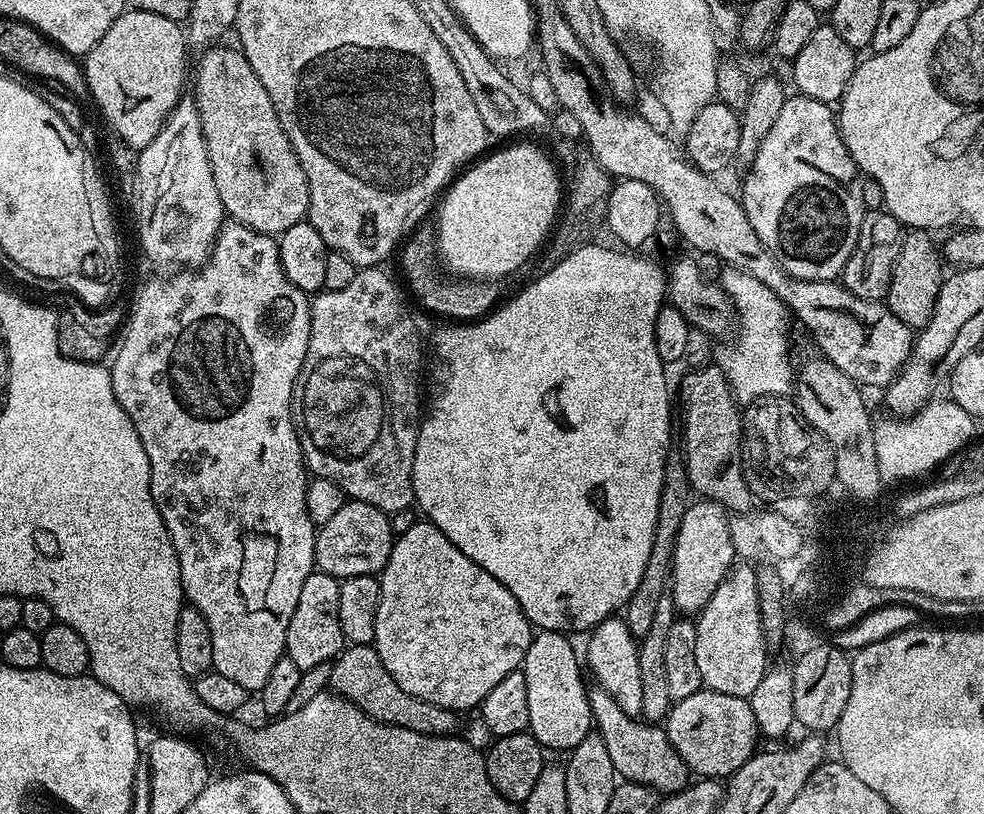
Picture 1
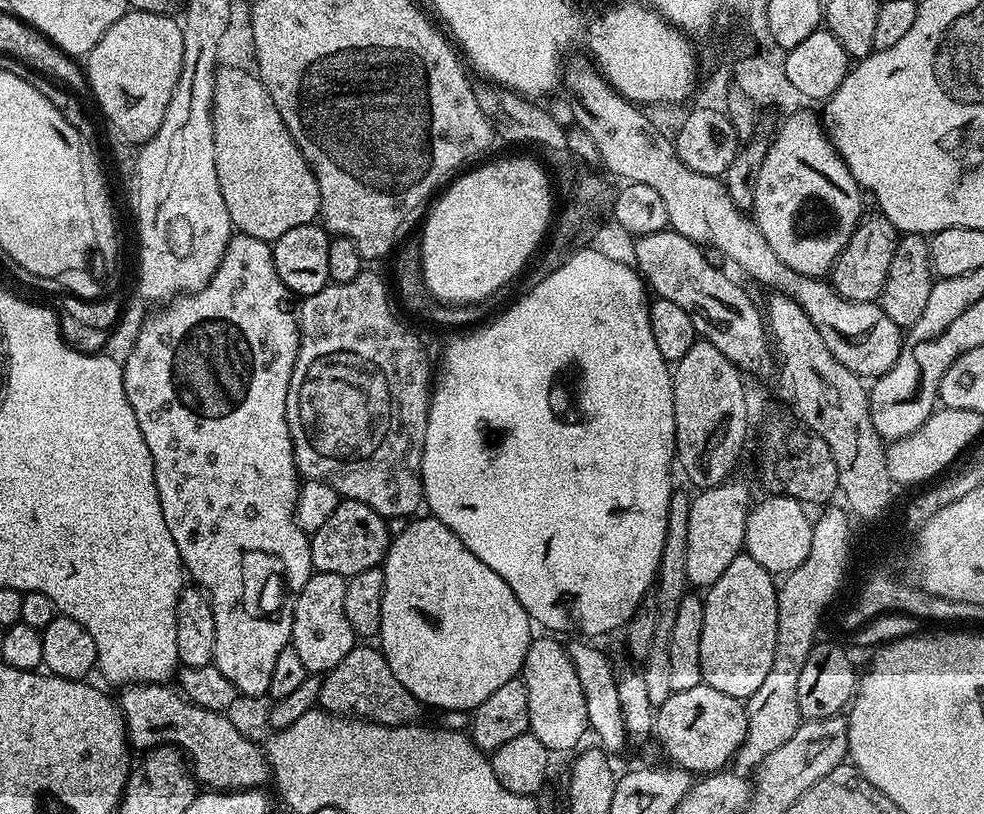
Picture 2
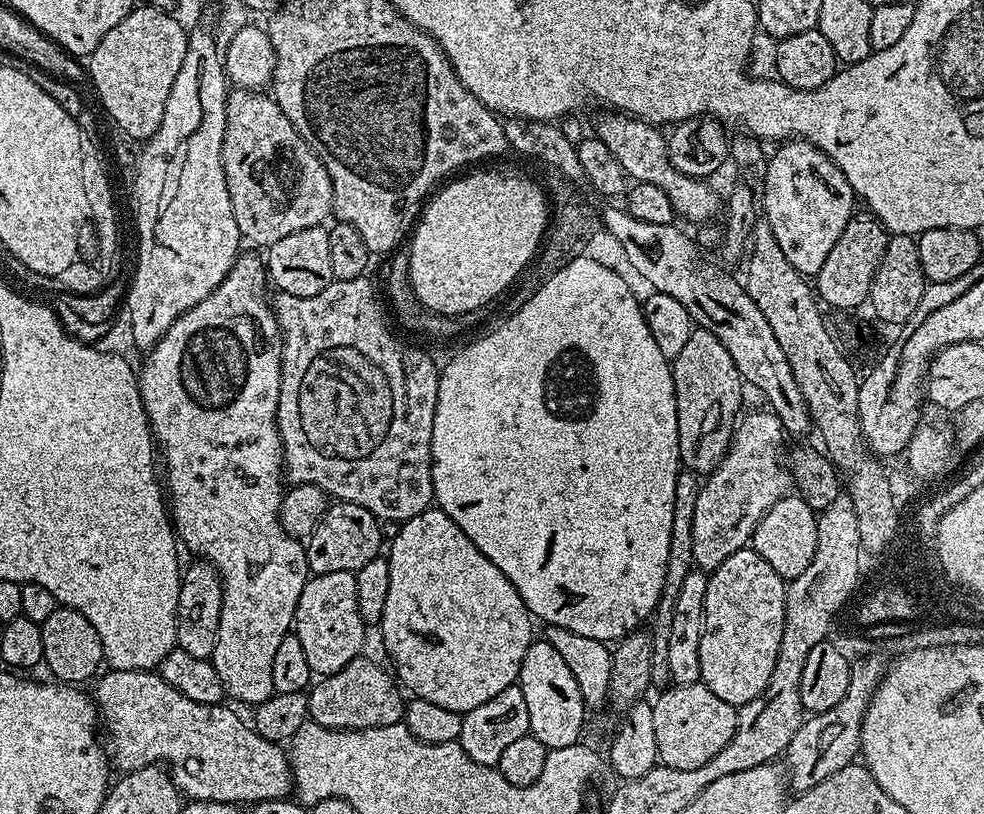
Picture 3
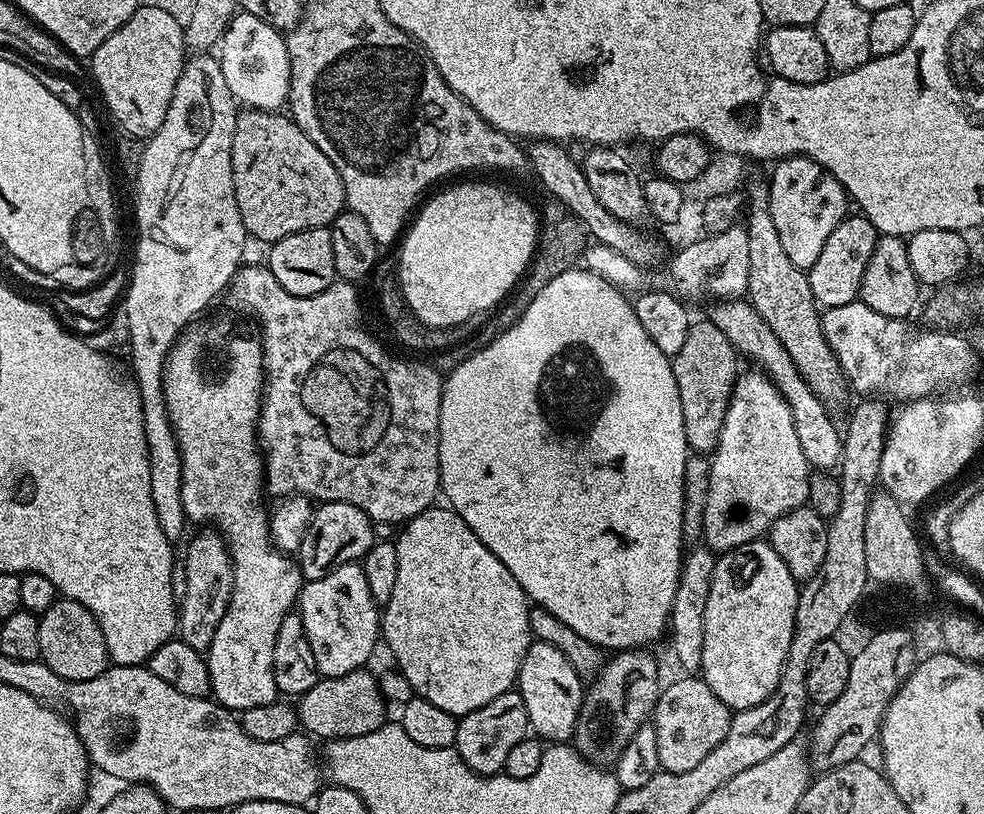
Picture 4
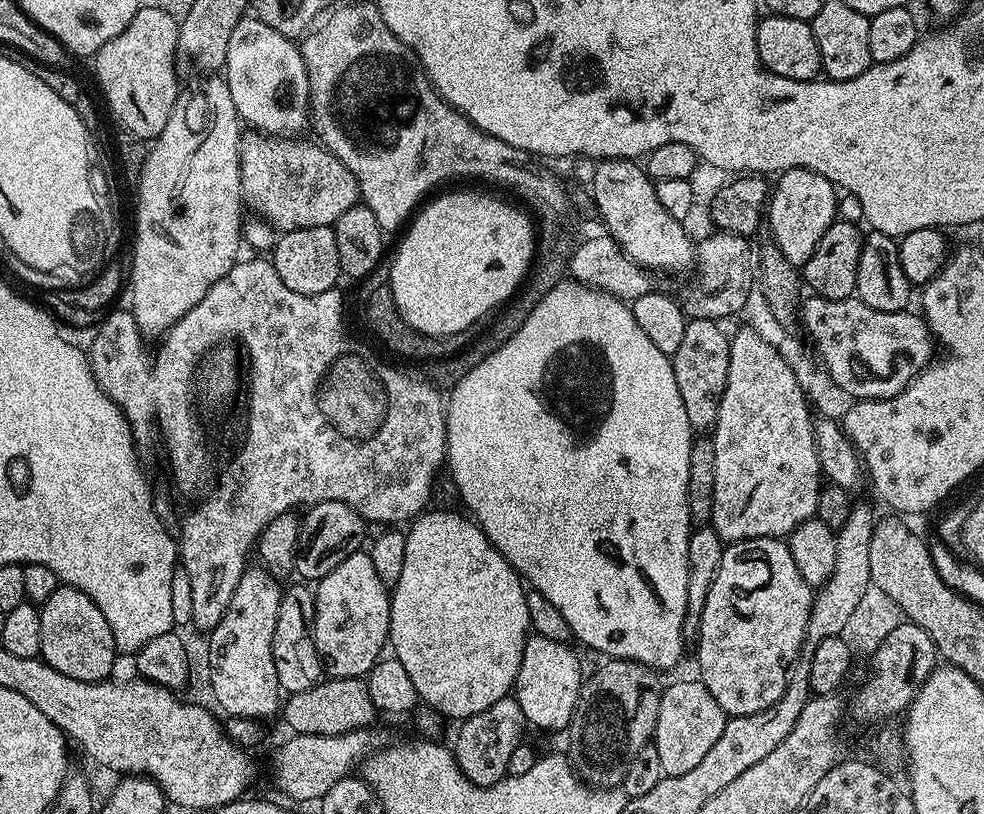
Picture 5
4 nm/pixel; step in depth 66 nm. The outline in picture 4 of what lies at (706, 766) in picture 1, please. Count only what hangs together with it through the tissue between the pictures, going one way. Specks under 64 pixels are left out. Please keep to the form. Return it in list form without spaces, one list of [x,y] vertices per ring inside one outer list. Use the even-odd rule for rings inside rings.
[[[688,674],[680,679],[684,680],[665,683],[661,687],[656,711],[650,717],[658,738],[658,762],[665,772],[694,770],[694,766],[726,738],[726,730],[733,718],[733,713],[720,701],[718,694],[714,694],[699,675]]]

